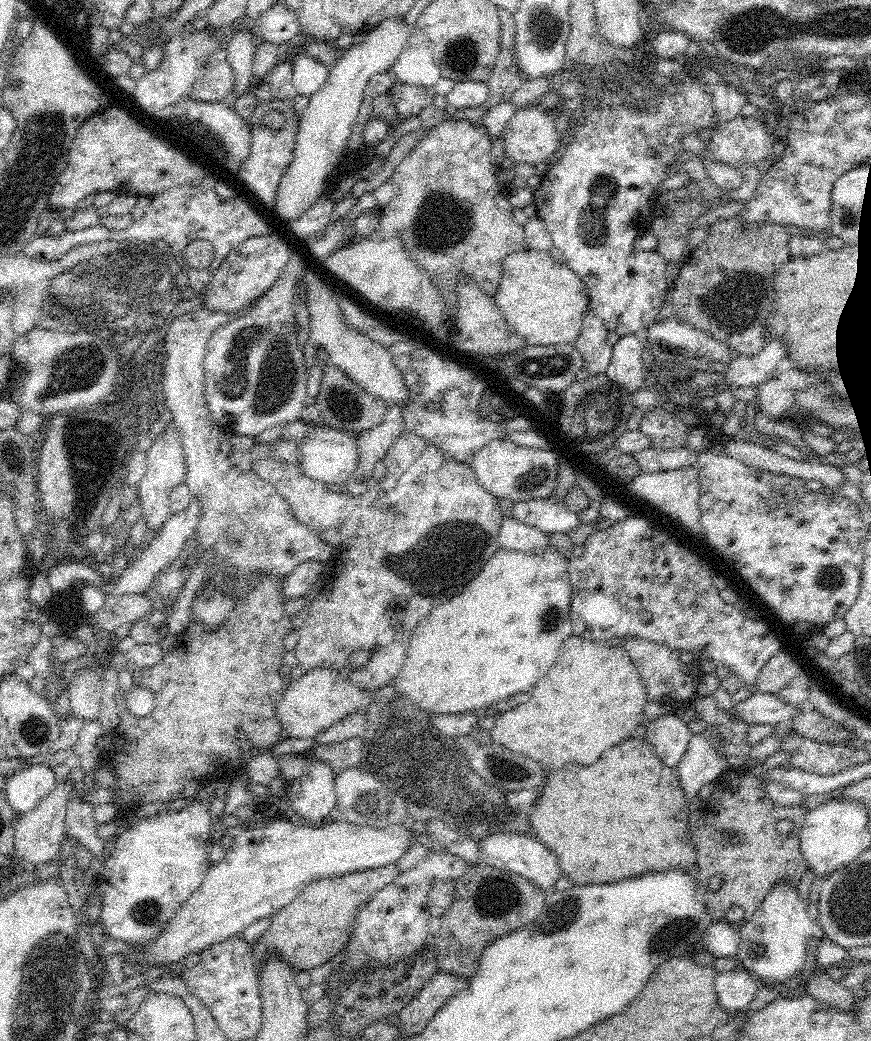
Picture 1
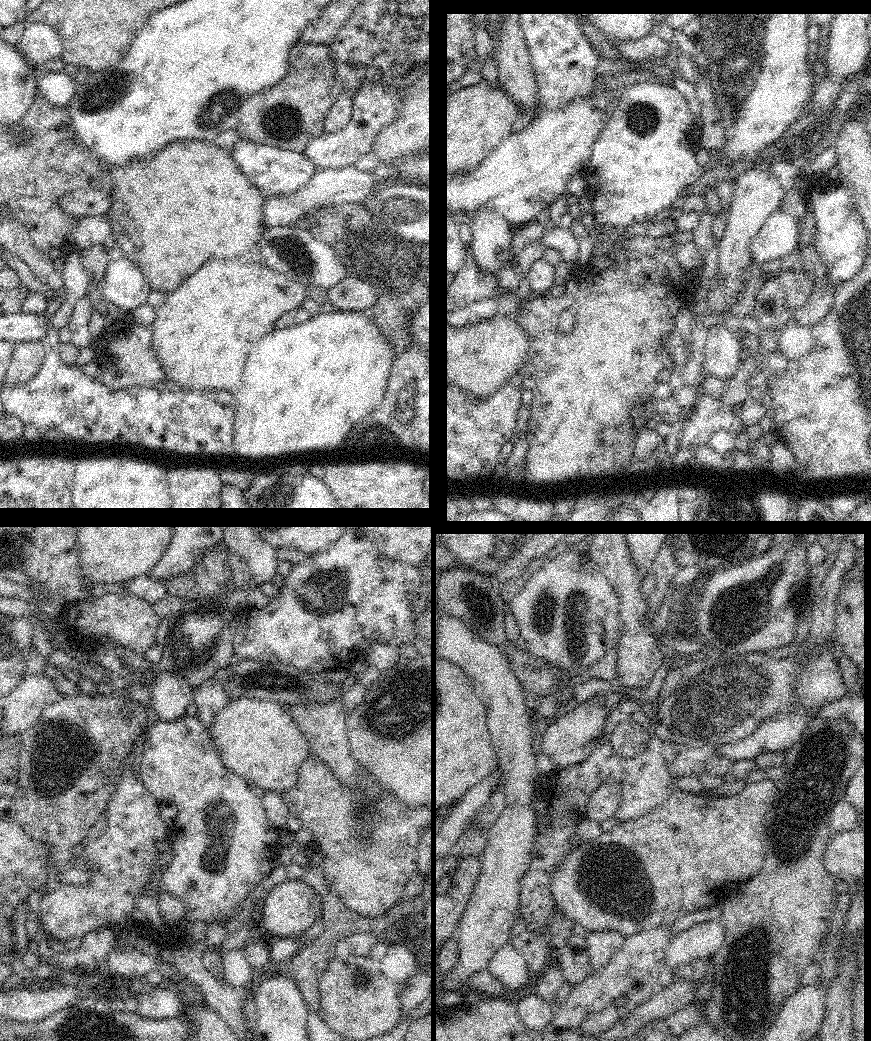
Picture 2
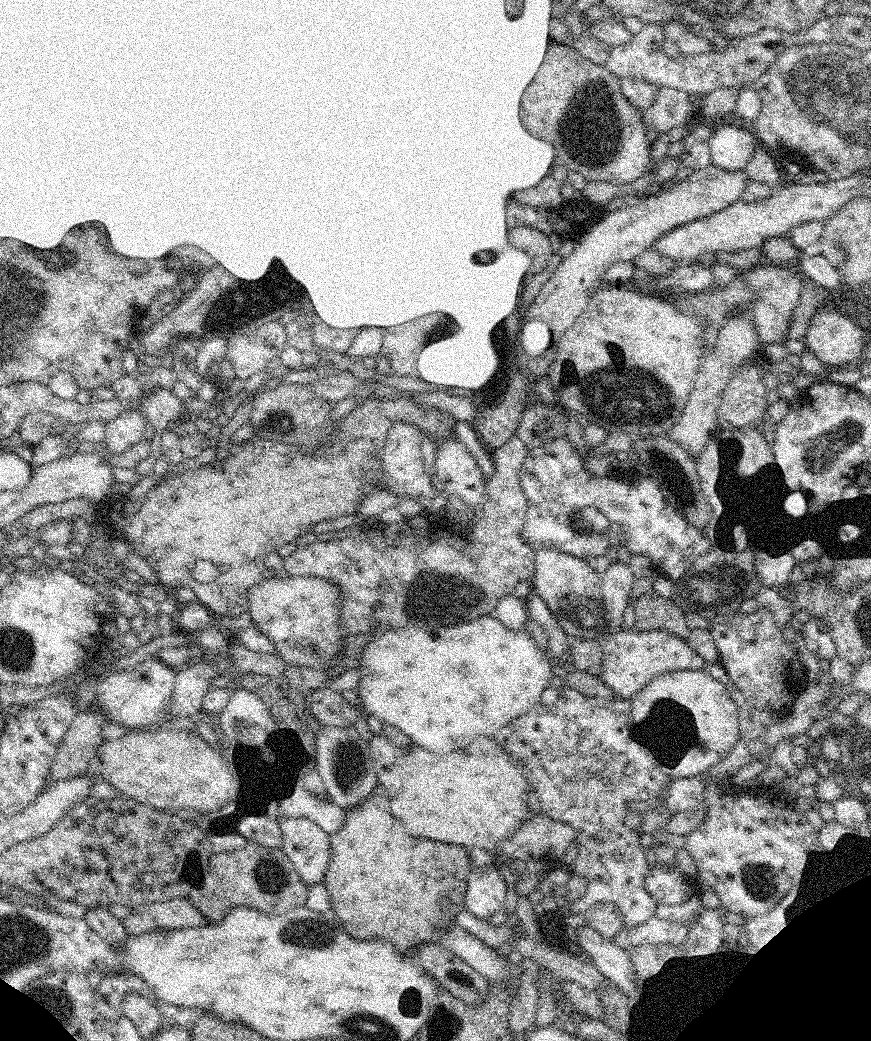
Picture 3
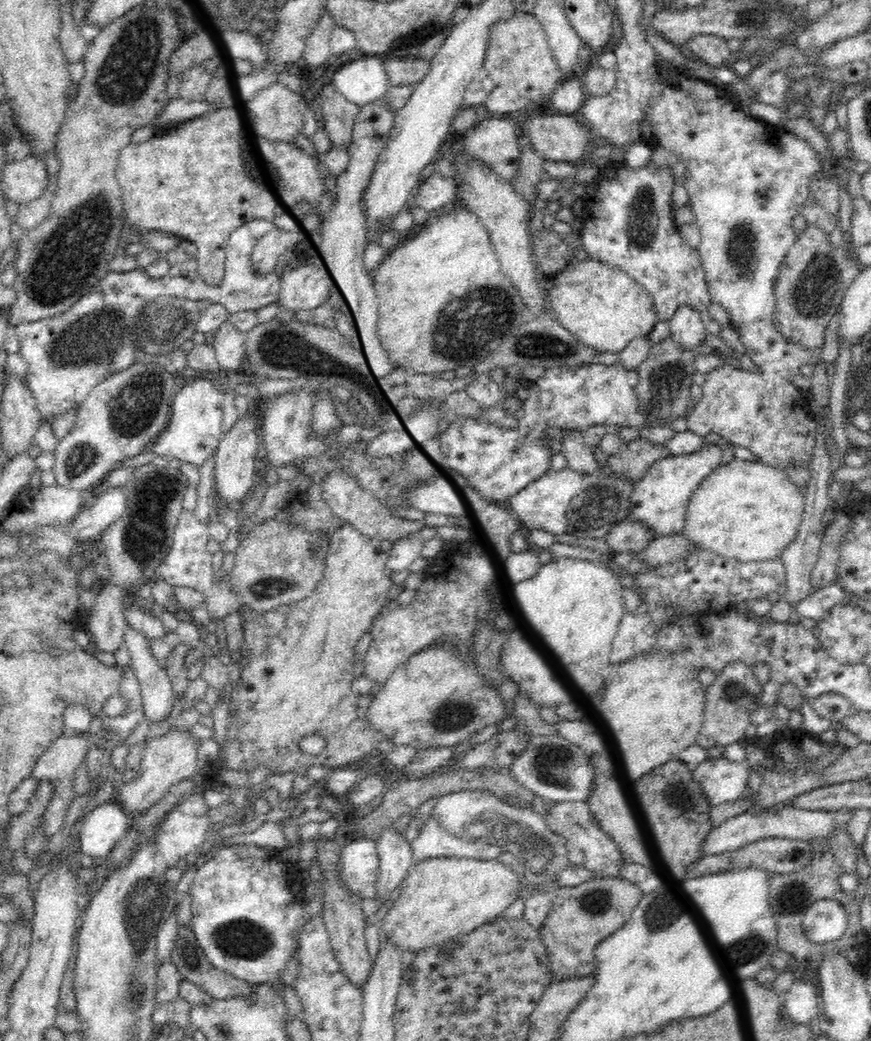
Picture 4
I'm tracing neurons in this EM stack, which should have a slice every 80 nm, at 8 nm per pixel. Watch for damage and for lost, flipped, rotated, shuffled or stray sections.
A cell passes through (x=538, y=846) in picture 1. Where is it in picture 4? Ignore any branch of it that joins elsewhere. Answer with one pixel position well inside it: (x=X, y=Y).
(x=589, y=847)

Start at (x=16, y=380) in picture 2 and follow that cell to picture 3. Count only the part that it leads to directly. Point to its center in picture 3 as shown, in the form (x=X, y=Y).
(x=605, y=919)

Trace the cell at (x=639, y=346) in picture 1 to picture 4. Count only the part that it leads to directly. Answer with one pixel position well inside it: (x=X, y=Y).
(x=686, y=328)

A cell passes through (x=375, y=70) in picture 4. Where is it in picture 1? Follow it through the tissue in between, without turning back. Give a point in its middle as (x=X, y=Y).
(x=309, y=76)

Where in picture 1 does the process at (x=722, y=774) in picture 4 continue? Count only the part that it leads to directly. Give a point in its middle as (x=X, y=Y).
(x=670, y=737)

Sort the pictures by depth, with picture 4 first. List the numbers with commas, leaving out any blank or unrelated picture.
4, 3, 2, 1

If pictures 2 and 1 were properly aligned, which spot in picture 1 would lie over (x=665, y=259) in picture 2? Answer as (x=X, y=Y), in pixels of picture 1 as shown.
(x=136, y=777)

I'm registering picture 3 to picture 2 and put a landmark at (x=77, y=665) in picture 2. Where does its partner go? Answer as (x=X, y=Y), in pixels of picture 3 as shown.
(x=809, y=663)

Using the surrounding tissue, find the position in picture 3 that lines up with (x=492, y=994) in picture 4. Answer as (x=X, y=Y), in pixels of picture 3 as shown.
(x=143, y=867)

